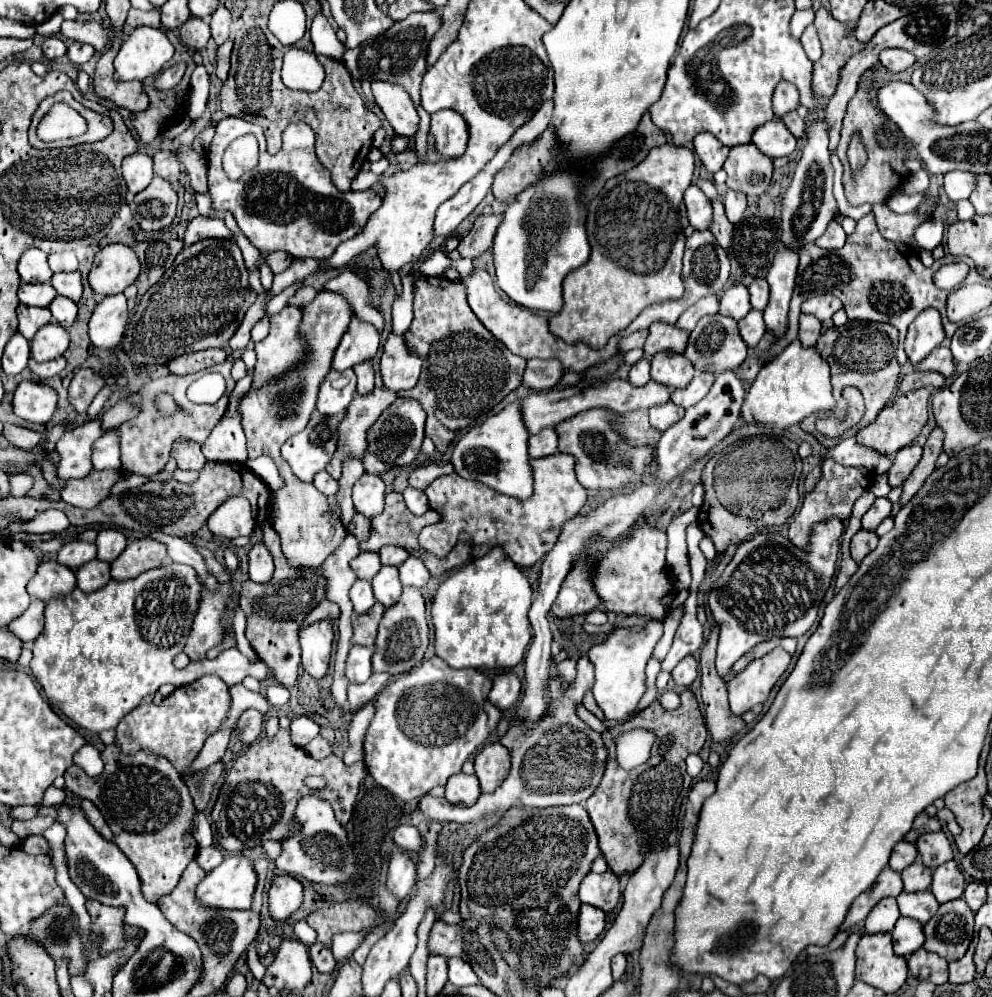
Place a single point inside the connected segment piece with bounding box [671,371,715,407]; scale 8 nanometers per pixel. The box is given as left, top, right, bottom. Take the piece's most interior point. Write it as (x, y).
(699, 387)

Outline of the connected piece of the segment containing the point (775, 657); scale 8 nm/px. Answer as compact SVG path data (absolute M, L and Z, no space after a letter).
M775 647L769 655L753 659L745 671L729 679L729 703L735 715L743 715L757 703L765 703L773 685L787 671L791 655L783 647Z

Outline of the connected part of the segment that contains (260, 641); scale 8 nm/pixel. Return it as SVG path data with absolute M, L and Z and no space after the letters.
M301 569L301 571L275 571L271 583L253 583L251 579L241 583L239 603L247 617L245 637L265 661L273 673L273 677L285 685L293 687L297 681L301 647L299 647L299 629L305 621L305 615L319 601L325 599L325 579L317 575L317 569Z

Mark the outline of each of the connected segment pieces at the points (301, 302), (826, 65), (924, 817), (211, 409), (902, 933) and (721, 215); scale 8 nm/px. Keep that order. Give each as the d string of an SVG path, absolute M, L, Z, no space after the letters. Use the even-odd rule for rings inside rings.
M303 286L297 293L289 300L288 305L298 308L304 308L311 303L316 297L317 291L311 286Z
M819 9L815 13L815 23L821 45L823 45L823 57L815 63L813 69L813 91L819 97L829 99L835 93L837 81L839 81L839 69L843 63L859 53L865 45L855 39L855 35L845 33L845 25L841 21L835 21L827 9Z
M921 813L915 823L913 823L913 829L919 831L919 833L929 833L929 831L939 831L941 829L941 823L935 819L935 817L929 817L927 813Z
M225 361L221 365L215 365L211 367L211 371L217 371L225 377L225 383L227 383L227 389L225 389L225 395L213 403L213 405L197 405L197 403L191 403L187 399L187 387L199 379L203 373L193 373L193 375L187 375L187 377L175 377L175 375L167 375L167 377L161 377L161 379L155 379L151 383L147 383L139 395L141 395L141 413L125 423L121 423L121 427L113 427L113 431L119 433L119 443L121 443L121 463L123 463L123 469L129 471L129 473L137 473L137 475L143 475L143 477L149 477L153 473L159 473L165 463L169 461L169 449L171 449L171 443L179 437L183 439L189 439L193 443L199 443L203 445L209 437L209 433L213 431L215 423L223 417L225 409L227 409L227 395L233 391L235 387L235 381L231 377L231 367L233 367L233 361ZM157 393L169 393L173 395L173 399L177 399L177 405L185 411L185 413L177 413L169 419L161 419L157 413L151 411L151 395L157 395Z
M899 917L891 935L893 935L895 953L903 955L903 957L909 957L913 951L921 949L923 941L925 941L923 925L917 923L915 919L909 919L909 917Z
M713 199L711 203L713 203L713 225L711 225L711 233L713 233L715 239L721 243L723 249L729 249L729 247L731 247L733 223L729 223L721 199Z

